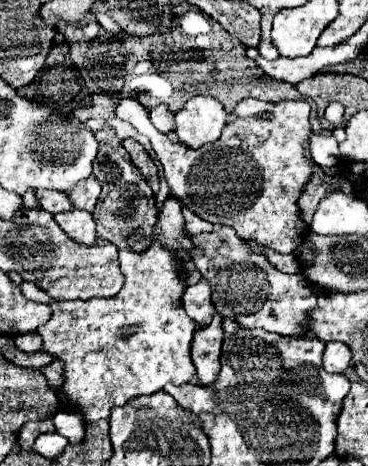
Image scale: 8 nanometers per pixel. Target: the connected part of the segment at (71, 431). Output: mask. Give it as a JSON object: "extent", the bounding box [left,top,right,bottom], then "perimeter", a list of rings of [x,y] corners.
{"extent":[55,411,85,443],"perimeter":[[[57,411],[55,413],[55,429],[57,433],[61,433],[63,437],[69,439],[69,443],[81,443],[85,437],[85,425],[83,421],[79,421],[77,415],[67,413],[67,411]]]}

